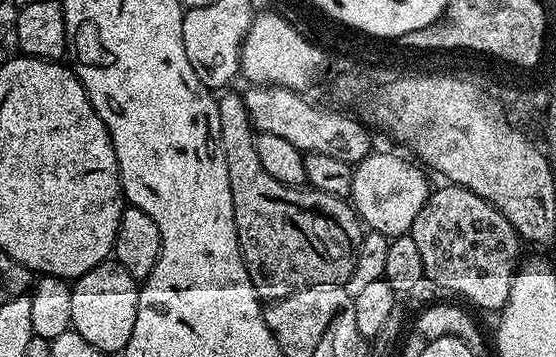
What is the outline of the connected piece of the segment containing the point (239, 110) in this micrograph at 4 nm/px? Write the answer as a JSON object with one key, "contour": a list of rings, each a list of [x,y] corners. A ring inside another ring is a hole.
{"contour":[[[233,90],[226,91],[218,99],[217,109],[221,127],[221,149],[227,162],[227,178],[231,182],[231,202],[235,210],[237,237],[247,274],[257,295],[262,301],[272,302],[287,298],[301,288],[310,288],[312,284],[344,285],[353,272],[357,245],[363,235],[357,209],[348,199],[335,194],[318,192],[308,186],[284,184],[271,178],[271,174],[263,170],[263,162],[259,162],[255,129],[249,120],[244,99],[238,93],[236,96]]]}

